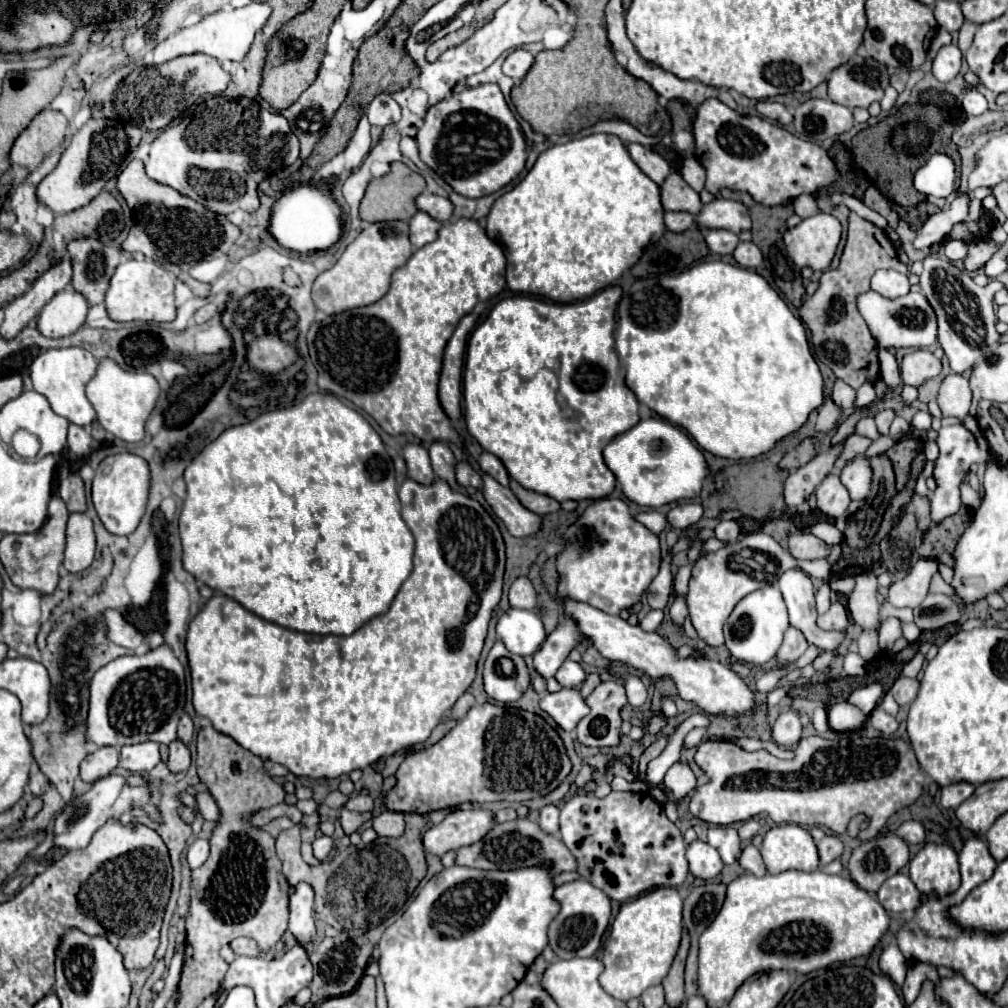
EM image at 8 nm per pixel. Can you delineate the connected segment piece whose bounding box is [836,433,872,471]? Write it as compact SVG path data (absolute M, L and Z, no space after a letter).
M854 433L854 435L844 443L842 455L840 455L840 459L836 461L836 471L840 471L840 467L842 467L848 459L852 459L852 457L864 453L864 451L870 447L870 443L872 443L872 439L868 439L868 437L860 437L860 435Z

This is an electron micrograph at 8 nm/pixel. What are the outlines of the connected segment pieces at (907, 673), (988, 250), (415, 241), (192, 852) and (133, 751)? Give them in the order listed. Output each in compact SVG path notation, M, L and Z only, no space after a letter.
M916 655L910 663L904 665L902 675L904 675L904 677L918 677L918 673L920 673L920 669L922 669L922 661L924 661L924 657L922 657L922 655Z
M976 239L972 243L968 243L968 253L966 253L966 259L964 259L964 269L966 271L978 271L982 269L994 253L998 253L1000 245L994 241L994 239Z
M418 211L412 219L410 219L410 241L416 249L424 247L426 243L432 243L436 239L436 233L440 229L440 223L434 221L428 213Z
M200 837L190 845L188 855L186 855L190 869L200 867L208 859L208 849L210 849L210 841L208 839L200 839Z
M154 741L126 745L120 751L120 767L132 773L148 773L158 763L160 763L160 751L158 743Z

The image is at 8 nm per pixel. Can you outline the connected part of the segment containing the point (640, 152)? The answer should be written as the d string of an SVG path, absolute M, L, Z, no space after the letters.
M630 143L628 145L628 151L630 151L630 157L636 161L636 165L650 177L654 179L658 185L664 183L664 179L668 177L670 173L670 165L666 163L666 159L662 155L658 155L656 151L652 149L646 149L638 143Z

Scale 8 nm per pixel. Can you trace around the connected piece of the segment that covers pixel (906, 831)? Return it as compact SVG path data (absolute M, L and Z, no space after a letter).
M904 821L896 829L896 835L908 843L924 843L924 839L926 839L926 831L924 831L922 823L918 823L918 821Z

